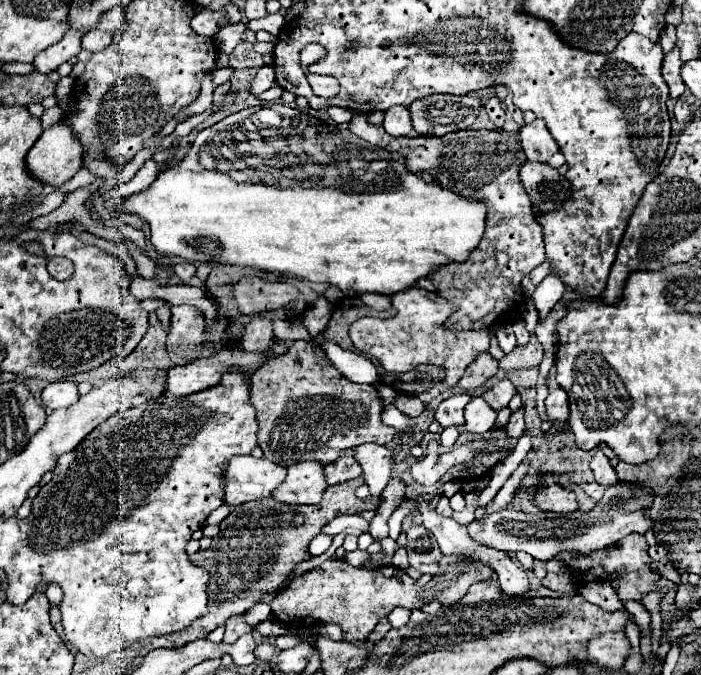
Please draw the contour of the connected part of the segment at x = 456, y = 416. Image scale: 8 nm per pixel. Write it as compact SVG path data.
M454 395L442 401L436 409L436 421L440 427L450 427L450 425L464 425L464 407L470 401L470 395Z

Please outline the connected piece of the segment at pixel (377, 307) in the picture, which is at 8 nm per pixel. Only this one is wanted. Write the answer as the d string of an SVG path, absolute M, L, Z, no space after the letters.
M366 293L362 295L362 301L374 311L386 311L392 305L392 297L380 295L380 293Z

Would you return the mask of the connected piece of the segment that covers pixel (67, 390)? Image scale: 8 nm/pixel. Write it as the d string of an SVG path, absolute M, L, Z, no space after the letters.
M60 381L60 383L50 383L42 391L42 403L48 409L58 409L58 407L70 407L72 403L78 401L78 387L72 381Z

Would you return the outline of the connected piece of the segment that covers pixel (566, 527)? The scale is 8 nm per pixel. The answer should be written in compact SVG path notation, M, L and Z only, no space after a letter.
M618 483L612 487L606 487L604 499L590 511L590 513L544 513L538 511L534 515L518 513L514 509L492 513L490 517L484 517L478 521L472 521L468 525L468 533L478 543L484 543L494 549L502 551L524 551L534 559L548 561L556 557L562 551L578 551L578 553L592 553L596 549L604 549L612 543L618 543L630 533L646 533L652 529L652 521L644 517L644 509L650 507L652 497L638 485L630 483Z

